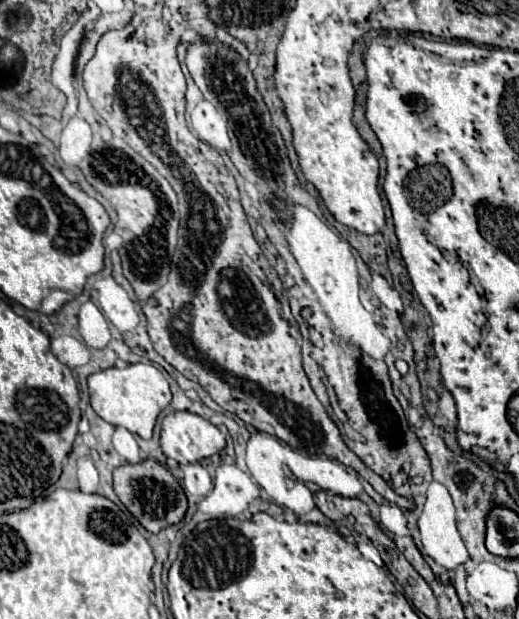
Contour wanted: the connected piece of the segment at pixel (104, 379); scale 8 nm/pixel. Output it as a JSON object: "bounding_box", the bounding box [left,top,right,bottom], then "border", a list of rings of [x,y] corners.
{"bounding_box":[88,364,170,440],"border":[[[130,364],[126,368],[106,368],[88,376],[90,404],[94,412],[114,426],[122,426],[144,440],[152,438],[152,430],[158,414],[170,404],[170,388],[162,372],[152,364]]]}

